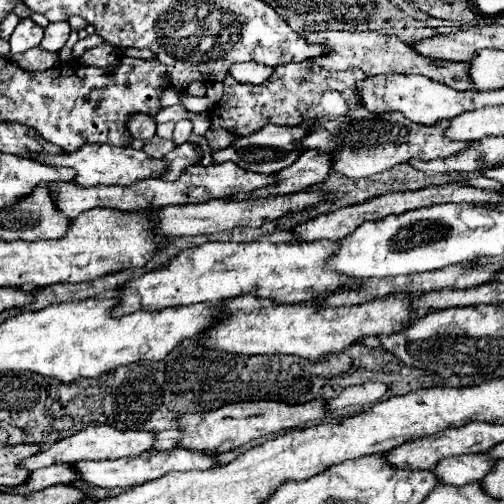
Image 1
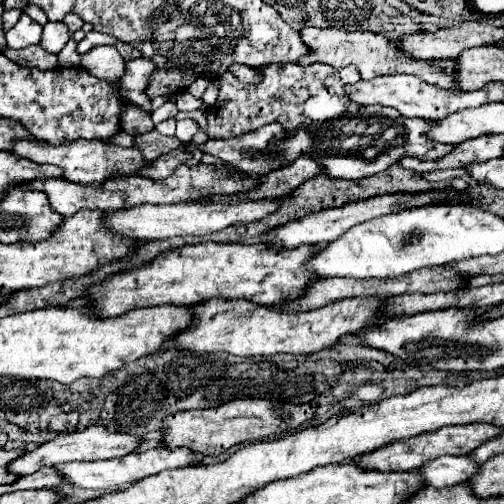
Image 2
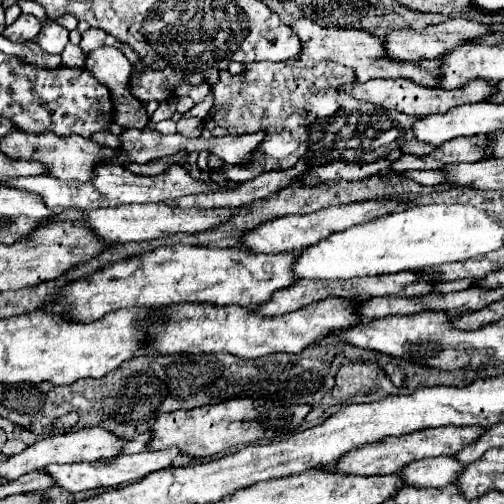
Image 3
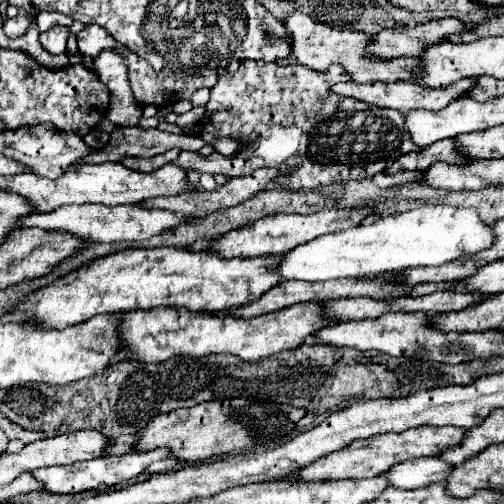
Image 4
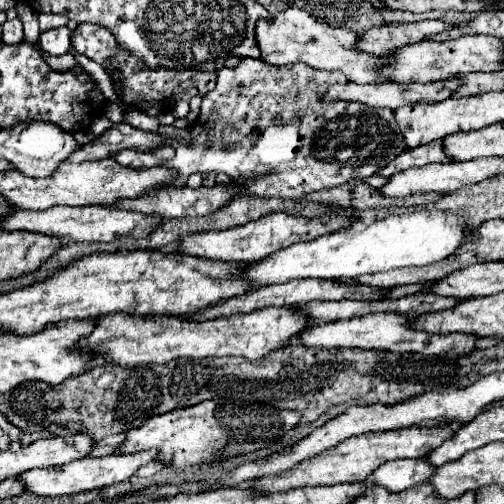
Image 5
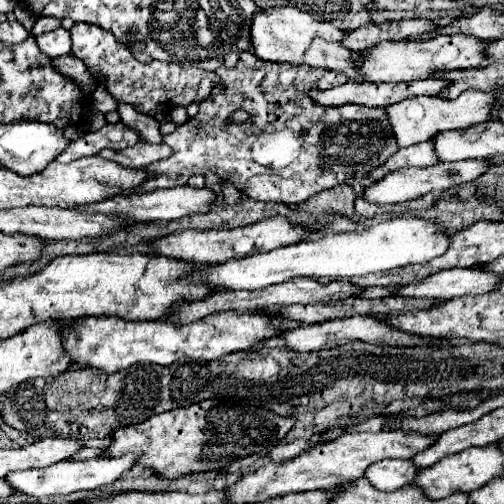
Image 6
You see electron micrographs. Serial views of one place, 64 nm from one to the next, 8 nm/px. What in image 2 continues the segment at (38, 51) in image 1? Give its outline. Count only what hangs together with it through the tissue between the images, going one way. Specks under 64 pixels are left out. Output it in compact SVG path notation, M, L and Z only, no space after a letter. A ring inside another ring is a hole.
M28 46L24 50L10 50L6 48L4 54L8 54L16 64L38 68L38 70L52 70L58 66L58 58L50 52L44 52L42 46Z

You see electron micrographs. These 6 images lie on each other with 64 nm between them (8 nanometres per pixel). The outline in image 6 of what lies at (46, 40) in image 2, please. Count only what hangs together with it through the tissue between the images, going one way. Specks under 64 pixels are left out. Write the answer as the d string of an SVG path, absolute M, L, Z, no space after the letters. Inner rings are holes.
M64 28L40 34L40 36L36 36L36 42L38 42L38 48L48 58L58 58L64 54L70 54L70 36L68 36L68 30L64 30Z

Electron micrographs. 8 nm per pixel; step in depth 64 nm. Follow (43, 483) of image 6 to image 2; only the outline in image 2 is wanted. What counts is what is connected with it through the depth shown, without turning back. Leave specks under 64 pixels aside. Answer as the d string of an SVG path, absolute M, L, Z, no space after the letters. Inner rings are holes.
M154 448L154 450L146 450L146 452L132 452L120 460L98 460L98 462L80 462L80 464L58 464L56 468L62 472L62 476L80 486L80 488L110 488L110 490L120 490L120 488L126 488L126 486L132 486L134 482L146 478L146 476L154 476L154 474L160 474L164 470L170 470L170 468L186 468L186 466L192 466L192 464L198 464L196 462L196 456L192 450L188 448L176 448L176 450L170 450L170 448Z

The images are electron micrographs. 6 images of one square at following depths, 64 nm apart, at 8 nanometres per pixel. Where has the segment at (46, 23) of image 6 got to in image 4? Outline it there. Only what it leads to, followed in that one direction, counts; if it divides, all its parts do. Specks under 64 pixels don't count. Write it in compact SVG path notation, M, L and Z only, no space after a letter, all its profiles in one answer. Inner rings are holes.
M40 12L40 14L38 14L38 18L36 18L36 22L38 22L40 32L44 32L44 30L48 30L48 28L56 26L56 24L60 24L60 26L72 26L72 22L74 22L74 20L72 20L70 16L58 14L58 12Z

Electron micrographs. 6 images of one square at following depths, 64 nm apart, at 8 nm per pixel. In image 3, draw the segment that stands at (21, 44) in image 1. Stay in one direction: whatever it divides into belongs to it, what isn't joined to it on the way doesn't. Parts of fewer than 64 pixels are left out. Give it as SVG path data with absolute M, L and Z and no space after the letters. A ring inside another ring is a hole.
M20 14L20 18L18 18L12 26L8 26L8 28L4 30L4 36L6 36L8 40L12 40L12 42L36 40L40 28L42 28L42 24L40 24L34 16L30 16L30 14Z

